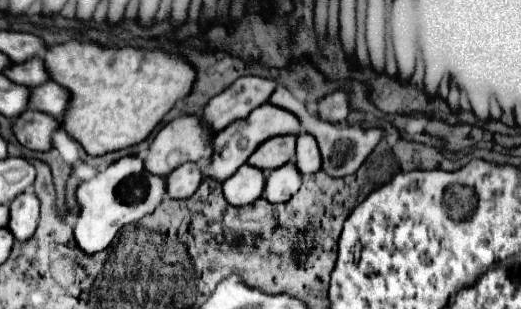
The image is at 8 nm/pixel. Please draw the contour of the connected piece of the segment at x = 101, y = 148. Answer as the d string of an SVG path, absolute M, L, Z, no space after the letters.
M71 40L49 46L43 62L49 78L71 92L61 128L75 138L89 156L103 156L143 142L175 102L191 92L195 82L195 70L185 60L161 50L107 50L91 42L79 44Z

